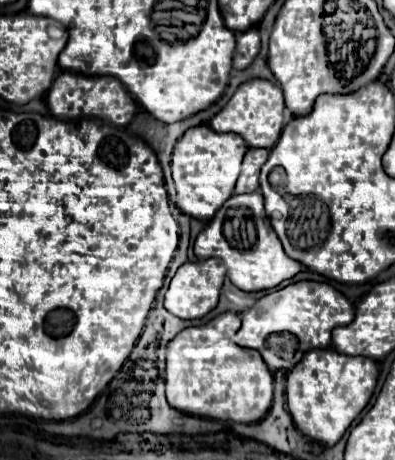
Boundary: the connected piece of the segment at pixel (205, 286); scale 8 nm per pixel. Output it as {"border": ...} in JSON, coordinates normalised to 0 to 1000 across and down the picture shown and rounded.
{"border":[[[519,563],[519,567],[494,567],[494,572],[468,572],[448,585],[443,602],[433,607],[433,620],[418,637],[418,672],[453,693],[509,693],[519,689],[534,672],[544,672],[554,633],[565,624],[570,607],[570,576],[559,563]]]}

